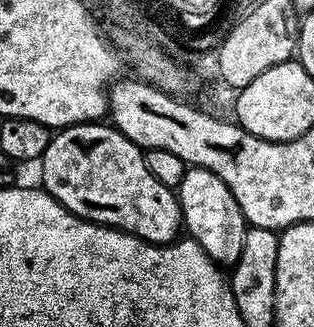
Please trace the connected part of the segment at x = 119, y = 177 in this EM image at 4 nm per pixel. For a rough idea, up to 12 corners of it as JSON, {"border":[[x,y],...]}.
{"border":[[109,123],[55,131],[41,187],[150,244],[183,231],[175,189]]}

